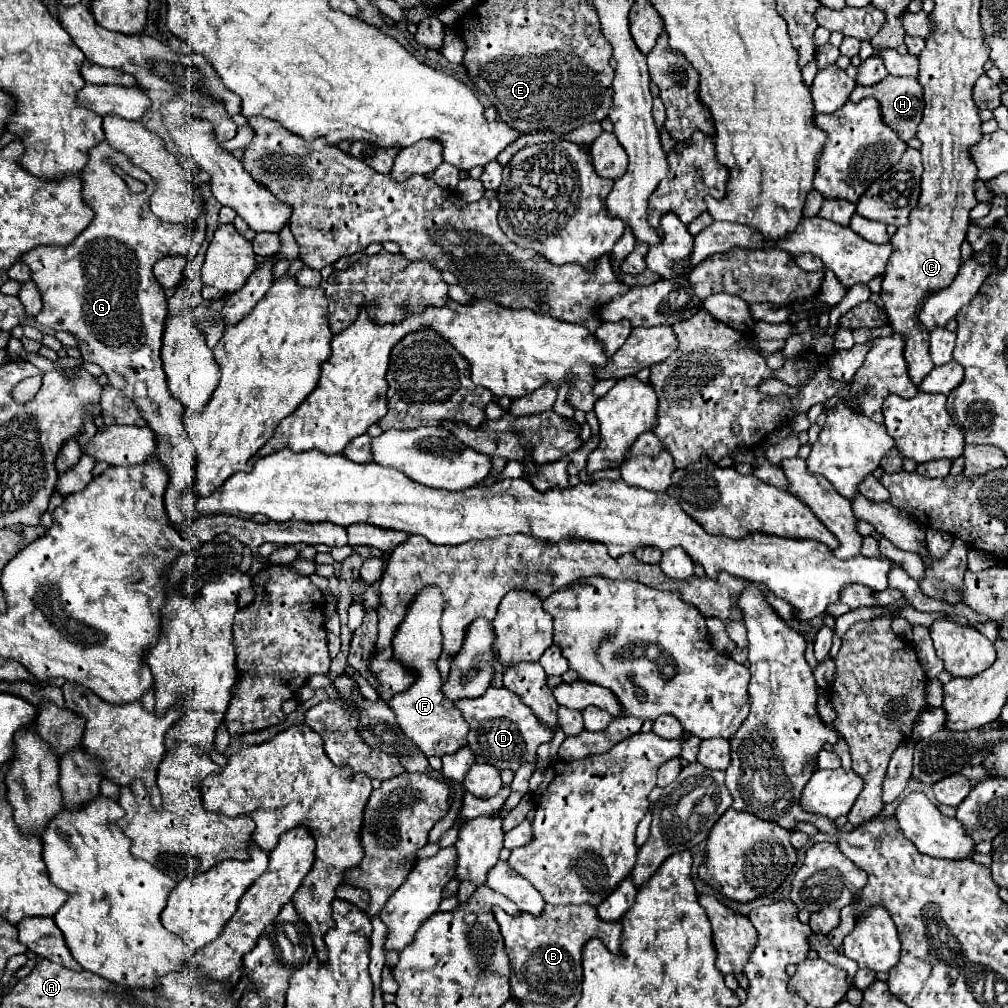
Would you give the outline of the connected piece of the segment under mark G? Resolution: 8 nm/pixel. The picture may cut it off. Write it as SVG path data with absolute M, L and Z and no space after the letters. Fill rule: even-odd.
M101 141L99 145L93 147L93 151L89 151L89 159L87 165L83 167L81 179L83 179L83 199L95 211L95 217L89 223L89 227L83 229L79 237L65 247L39 245L21 257L31 267L33 281L37 283L43 297L43 309L35 319L41 325L47 325L55 331L73 333L79 339L79 351L83 359L97 363L109 377L109 383L121 389L129 399L133 399L139 405L143 417L149 421L149 427L157 435L157 461L169 473L169 485L165 491L167 515L171 523L183 525L199 517L195 511L197 495L193 489L195 451L193 451L191 437L183 427L185 407L177 399L173 399L173 395L169 395L165 383L165 371L161 367L161 335L167 321L167 295L153 275L153 265L155 261L167 255L187 255L191 247L193 229L189 225L161 221L157 215L149 211L149 199L157 189L155 179L147 175L147 171L143 171L141 167L135 167L131 161L127 161L127 155L115 151L107 141ZM107 161L117 163L123 173L143 181L147 185L145 193L133 193L123 181L123 177L107 165Z

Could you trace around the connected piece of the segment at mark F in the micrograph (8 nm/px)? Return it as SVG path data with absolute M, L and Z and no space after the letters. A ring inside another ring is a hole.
M423 587L419 595L415 595L413 603L407 605L407 615L403 617L403 623L395 629L393 635L393 659L413 671L415 681L409 687L409 691L401 691L399 695L393 695L393 699L387 703L395 717L399 727L409 735L419 749L431 757L443 757L449 753L459 751L467 745L467 721L463 719L463 713L455 709L453 701L447 699L441 691L441 675L437 669L437 659L441 655L441 611L443 611L443 595L435 587Z

